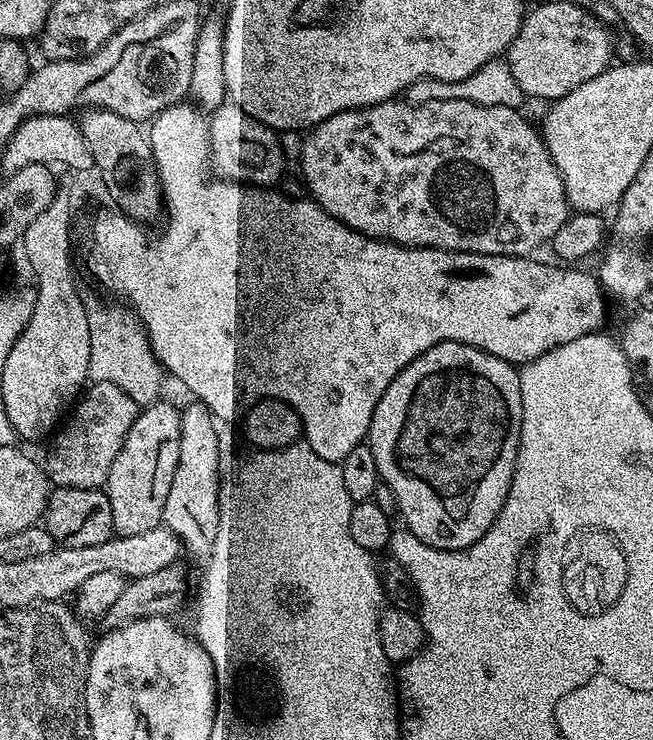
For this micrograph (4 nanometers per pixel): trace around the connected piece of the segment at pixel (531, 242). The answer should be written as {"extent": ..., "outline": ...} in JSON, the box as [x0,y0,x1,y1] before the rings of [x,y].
{"extent":[300,98,570,256],"outline":[[[400,98],[339,112],[317,124],[305,135],[308,137],[300,148],[300,168],[308,183],[307,195],[318,207],[326,210],[326,214],[338,218],[338,222],[371,240],[388,240],[404,248],[445,248],[448,252],[477,252],[483,256],[528,256],[535,253],[532,251],[539,244],[547,245],[551,241],[569,218],[570,209],[564,183],[544,145],[544,137],[537,129],[536,132],[532,129],[531,122],[522,113],[510,106],[478,106],[465,100],[409,104]]]}

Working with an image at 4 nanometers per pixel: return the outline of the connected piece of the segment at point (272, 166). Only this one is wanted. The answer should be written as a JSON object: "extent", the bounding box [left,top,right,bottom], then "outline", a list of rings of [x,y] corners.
{"extent":[208,102,284,185],"outline":[[[231,102],[220,104],[208,120],[208,151],[213,173],[222,180],[235,180],[237,184],[275,185],[275,180],[284,172],[284,148],[276,136],[279,136],[277,129],[266,126],[253,116],[247,116],[236,104]]]}

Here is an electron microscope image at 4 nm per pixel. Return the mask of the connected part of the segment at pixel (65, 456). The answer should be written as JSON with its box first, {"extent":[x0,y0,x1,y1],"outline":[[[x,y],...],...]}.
{"extent":[42,380,138,489],"outline":[[[97,380],[89,383],[83,395],[75,401],[70,415],[51,437],[48,457],[42,460],[49,481],[57,488],[103,489],[108,483],[110,466],[118,450],[122,450],[122,442],[130,432],[130,426],[134,426],[137,411],[138,402],[114,382]]]}

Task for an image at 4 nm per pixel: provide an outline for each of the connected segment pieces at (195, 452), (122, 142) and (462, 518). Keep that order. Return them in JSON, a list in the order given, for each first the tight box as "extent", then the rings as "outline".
[{"extent":[163,402,220,557],"outline":[[[199,402],[183,405],[180,413],[180,441],[178,442],[178,470],[174,470],[174,483],[166,494],[163,527],[169,528],[181,542],[183,551],[192,556],[211,557],[214,538],[218,532],[220,517],[220,436],[216,433],[218,421],[206,405]]]},{"extent":[78,108,164,225],"outline":[[[90,108],[78,120],[80,132],[86,146],[89,147],[93,162],[102,170],[106,182],[108,200],[129,220],[136,220],[139,224],[151,225],[152,220],[159,221],[164,212],[164,191],[160,189],[160,175],[156,172],[156,164],[152,161],[152,144],[149,143],[145,129],[137,121],[122,118],[122,114],[114,114],[105,108]]]},{"extent":[366,340,522,552],"outline":[[[447,340],[426,350],[396,375],[378,402],[366,437],[381,481],[394,490],[403,527],[426,546],[453,552],[470,547],[498,518],[510,490],[522,426],[520,372],[502,358]]]}]

